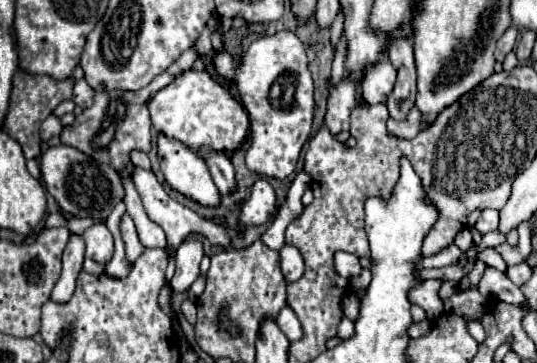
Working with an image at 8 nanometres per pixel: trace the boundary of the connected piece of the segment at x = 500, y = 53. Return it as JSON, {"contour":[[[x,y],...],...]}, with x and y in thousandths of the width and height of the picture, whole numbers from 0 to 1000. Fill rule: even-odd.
{"contour":[[[955,66],[926,116],[926,138],[922,138],[922,165],[926,171],[937,171],[940,154],[959,132],[959,116],[963,116],[963,94],[966,94],[966,77]]]}

